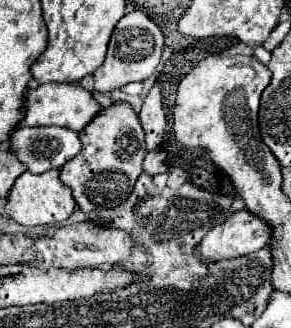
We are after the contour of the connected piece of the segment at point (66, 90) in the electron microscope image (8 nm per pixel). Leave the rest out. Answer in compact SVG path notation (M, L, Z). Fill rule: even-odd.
M40 84L38 88L26 92L24 118L20 120L20 124L22 126L66 126L70 130L80 132L100 112L100 108L102 106L80 84Z

